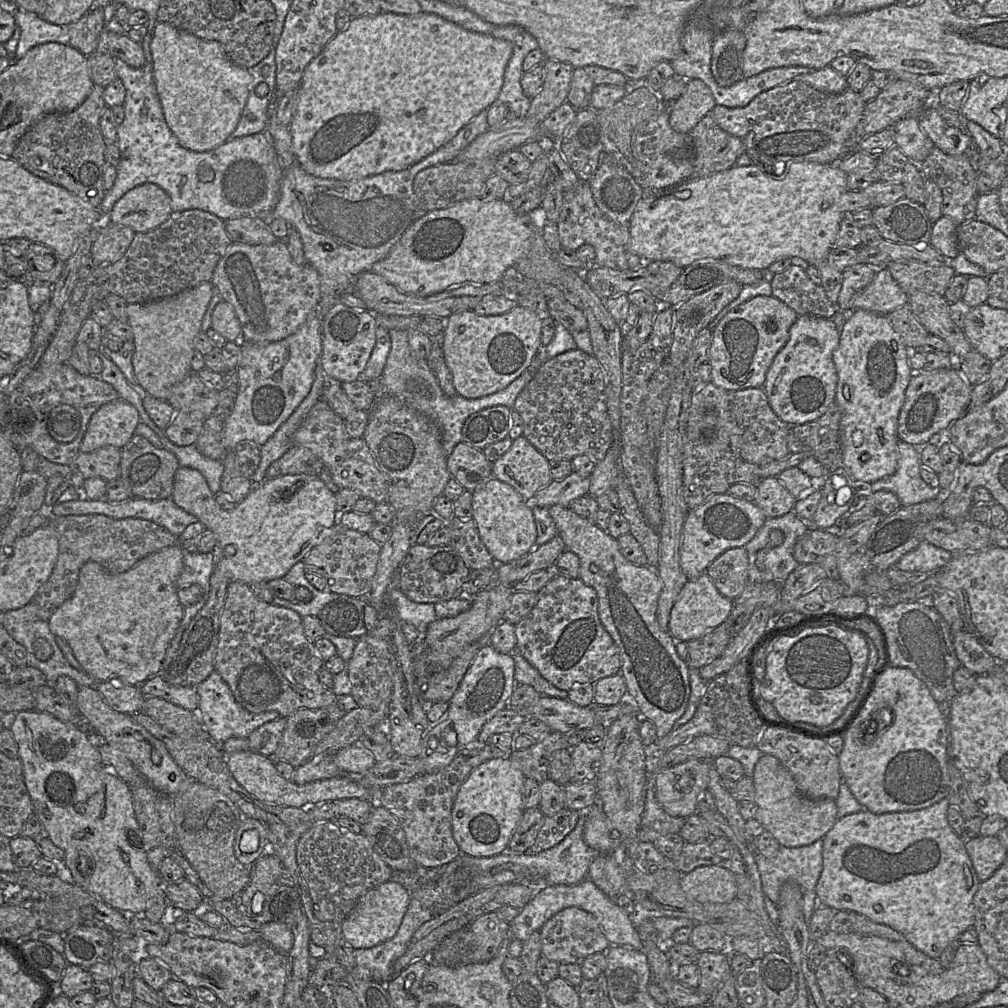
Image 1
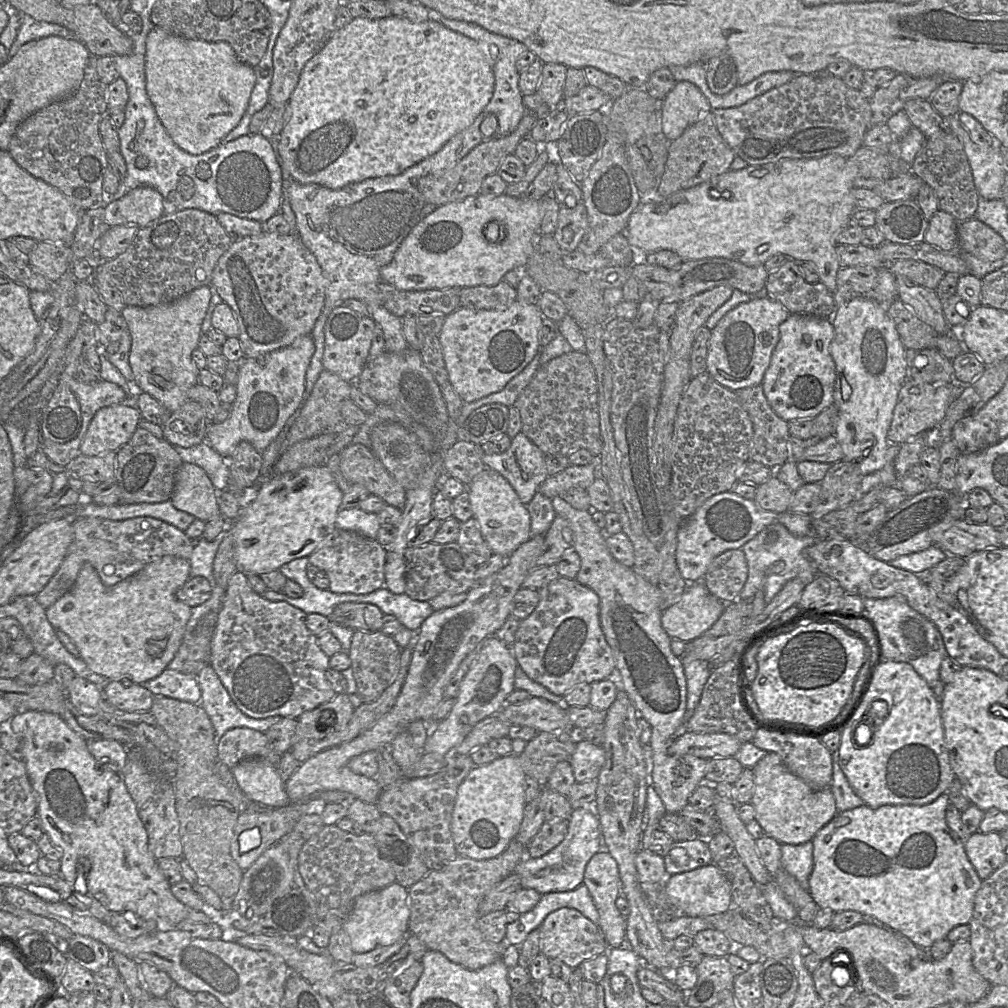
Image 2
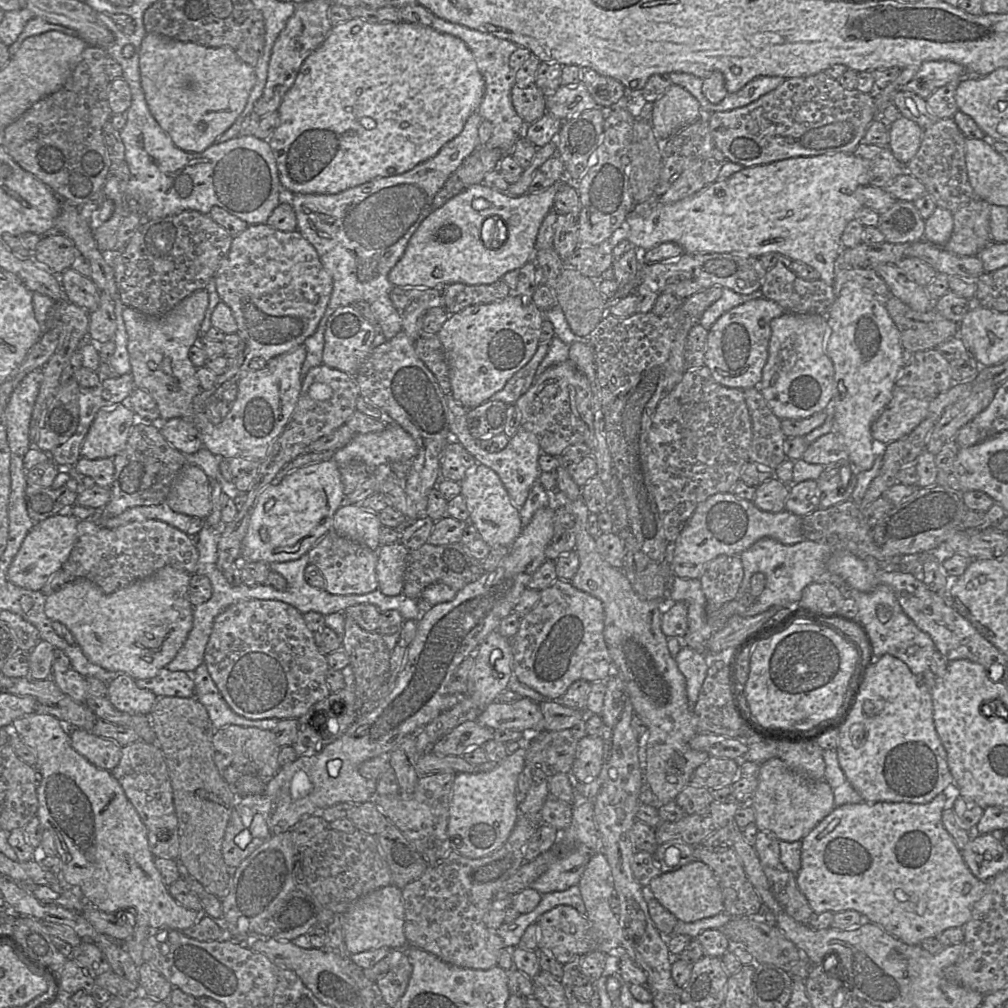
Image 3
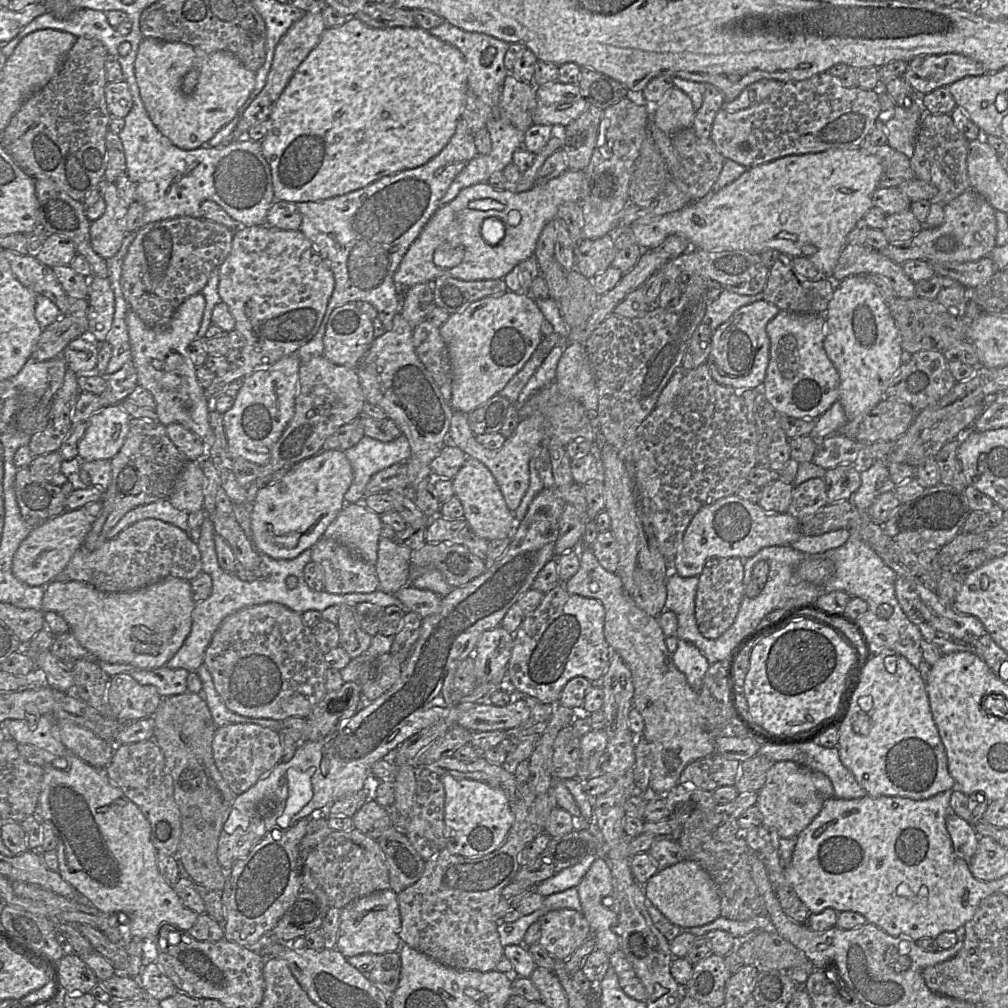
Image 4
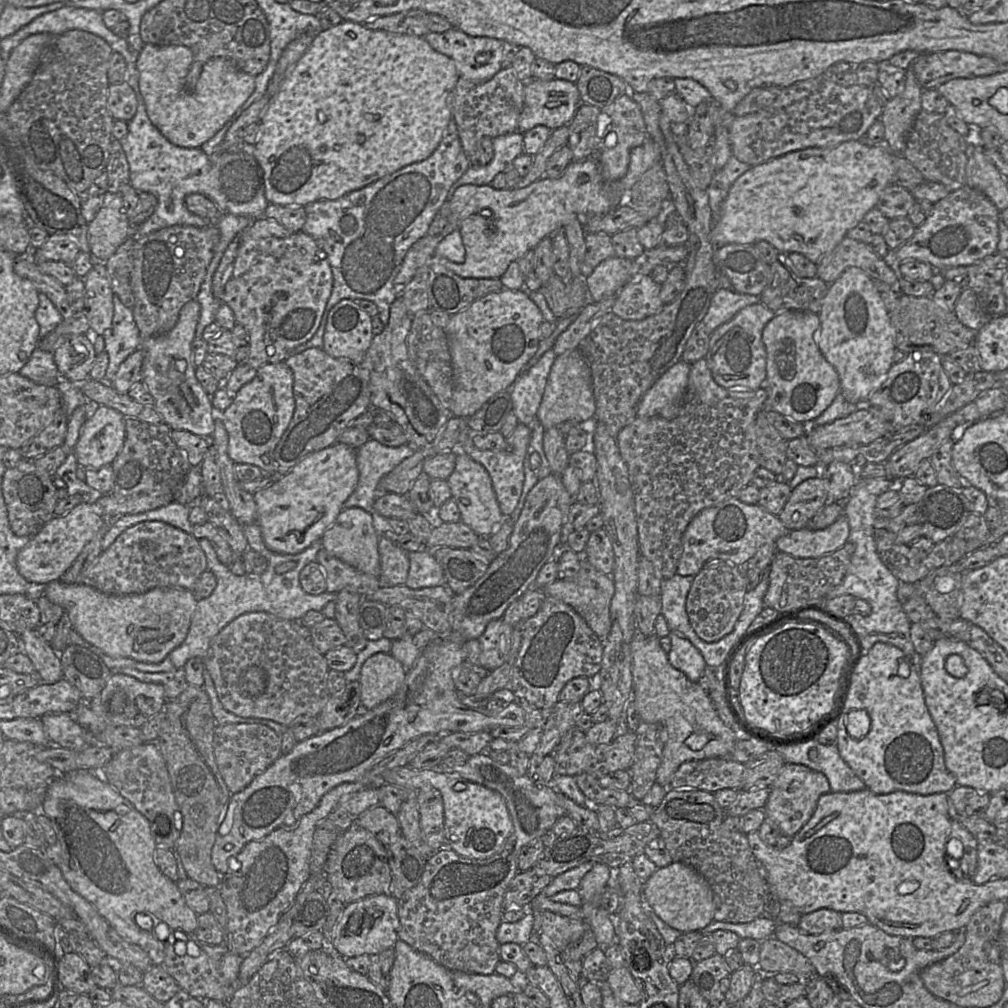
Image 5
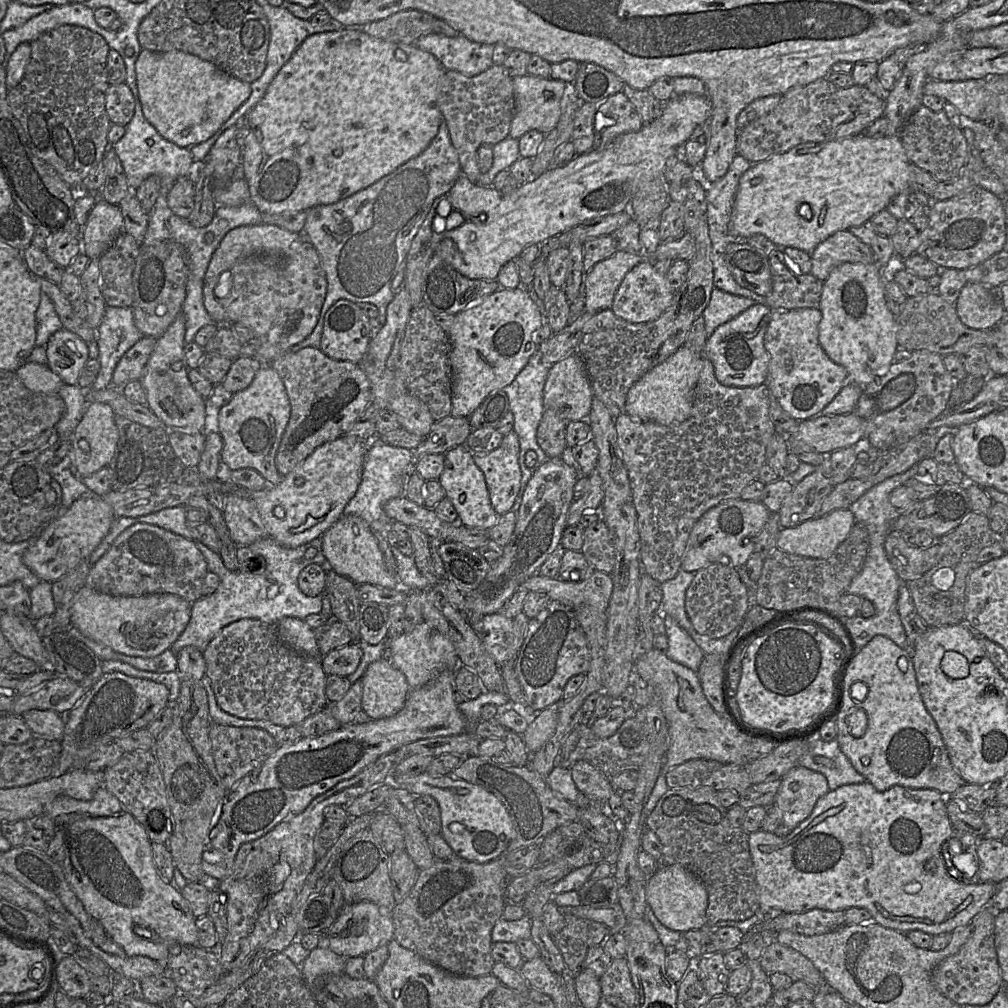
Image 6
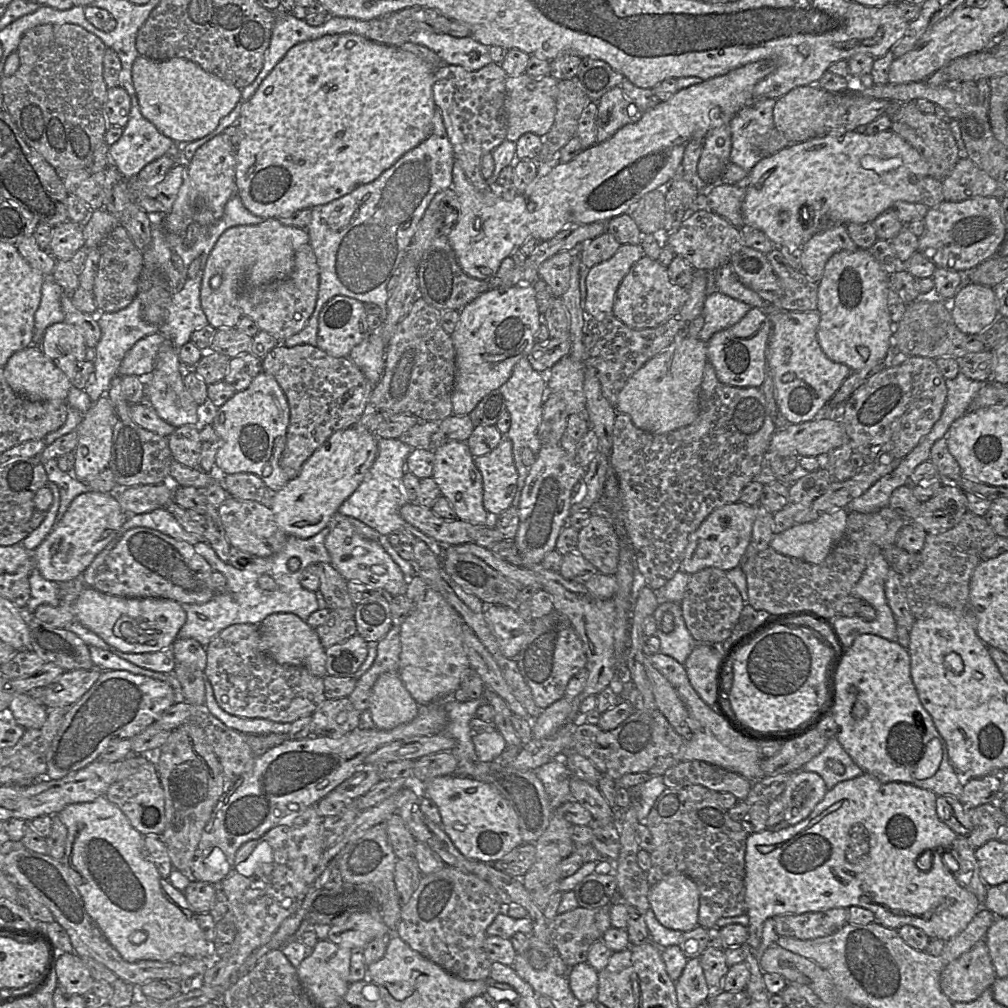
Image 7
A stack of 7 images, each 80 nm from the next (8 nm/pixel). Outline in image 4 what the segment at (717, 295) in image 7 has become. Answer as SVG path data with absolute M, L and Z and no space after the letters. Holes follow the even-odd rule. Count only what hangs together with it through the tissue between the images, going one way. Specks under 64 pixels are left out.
M723 289L719 297L707 306L702 323L715 331L738 309L760 300L764 300L762 292L756 295L740 295Z

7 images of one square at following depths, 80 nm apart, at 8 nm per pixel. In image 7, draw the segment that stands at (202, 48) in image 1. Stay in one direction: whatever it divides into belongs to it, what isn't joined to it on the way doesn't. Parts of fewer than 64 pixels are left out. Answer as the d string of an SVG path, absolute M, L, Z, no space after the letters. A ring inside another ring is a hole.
M138 55L132 66L132 80L143 117L177 144L193 142L213 132L219 121L235 108L241 98L240 89L184 58L155 61Z

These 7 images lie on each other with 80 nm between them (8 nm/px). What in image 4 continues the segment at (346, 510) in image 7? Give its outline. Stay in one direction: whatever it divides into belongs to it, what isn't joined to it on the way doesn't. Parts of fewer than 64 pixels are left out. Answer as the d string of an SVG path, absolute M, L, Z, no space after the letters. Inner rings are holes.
M404 434L390 442L381 442L365 435L344 454L353 470L352 484L344 495L345 503L362 503L371 477L394 464L407 462L411 448Z

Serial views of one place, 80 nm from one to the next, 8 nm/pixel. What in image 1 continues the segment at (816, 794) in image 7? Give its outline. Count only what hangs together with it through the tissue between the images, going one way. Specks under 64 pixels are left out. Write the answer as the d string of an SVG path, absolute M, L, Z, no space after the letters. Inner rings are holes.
M763 754L753 772L755 788L755 816L763 828L783 847L802 847L813 844L832 829L837 819L835 800L809 799L802 795L790 772L780 761L769 754Z

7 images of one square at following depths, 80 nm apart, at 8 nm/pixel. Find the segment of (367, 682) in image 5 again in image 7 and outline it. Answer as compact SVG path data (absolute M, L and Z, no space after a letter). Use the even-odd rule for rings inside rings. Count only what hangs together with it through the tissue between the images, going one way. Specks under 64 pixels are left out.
M384 673L372 688L368 711L374 728L391 730L412 721L418 713L419 705L405 688L396 673Z

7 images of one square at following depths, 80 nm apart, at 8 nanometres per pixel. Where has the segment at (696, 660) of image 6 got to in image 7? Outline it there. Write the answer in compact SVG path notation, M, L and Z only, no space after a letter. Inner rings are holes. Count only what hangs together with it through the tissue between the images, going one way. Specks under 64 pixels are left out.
M662 601L652 616L657 624L654 636L660 639L660 653L668 655L679 663L684 664L698 643L686 627L681 605L674 602ZM666 612L670 612L674 618L674 629L670 633L661 631L661 621Z

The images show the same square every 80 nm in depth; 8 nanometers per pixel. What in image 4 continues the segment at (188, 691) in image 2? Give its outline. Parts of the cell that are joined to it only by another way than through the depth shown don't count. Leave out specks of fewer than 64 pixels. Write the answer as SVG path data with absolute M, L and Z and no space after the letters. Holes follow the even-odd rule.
M162 666L151 670L131 669L126 674L129 674L141 685L155 686L162 698L188 691L187 676L189 672L186 669L170 669Z

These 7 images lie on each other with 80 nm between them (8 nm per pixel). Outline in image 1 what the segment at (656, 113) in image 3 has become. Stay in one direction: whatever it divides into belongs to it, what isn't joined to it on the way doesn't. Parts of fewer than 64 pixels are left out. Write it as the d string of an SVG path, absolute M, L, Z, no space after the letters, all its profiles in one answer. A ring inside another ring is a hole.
M687 80L685 92L666 105L669 124L679 133L689 133L716 105L710 88L702 80Z

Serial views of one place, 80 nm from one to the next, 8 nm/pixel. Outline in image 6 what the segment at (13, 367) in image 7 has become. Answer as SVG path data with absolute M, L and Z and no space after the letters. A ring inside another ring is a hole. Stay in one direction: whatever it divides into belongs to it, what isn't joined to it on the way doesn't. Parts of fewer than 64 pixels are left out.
M28 361L19 367L15 373L26 388L36 393L58 393L64 384L48 365Z

